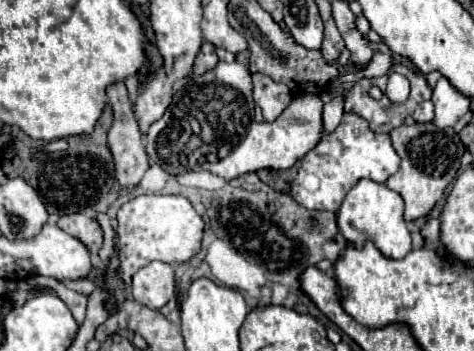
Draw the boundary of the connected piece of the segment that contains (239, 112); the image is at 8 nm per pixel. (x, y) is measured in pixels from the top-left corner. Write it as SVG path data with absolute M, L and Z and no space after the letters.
M219 61L211 71L199 75L197 83L175 91L173 105L145 133L145 151L169 175L211 171L233 181L259 169L289 169L327 137L323 105L319 93L301 93L273 123L257 123L249 69L239 61Z

